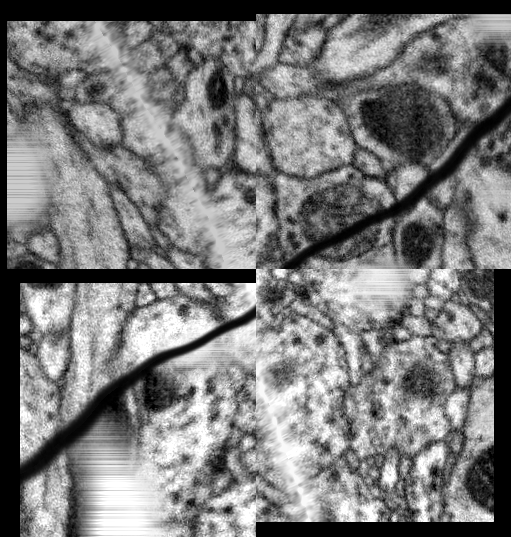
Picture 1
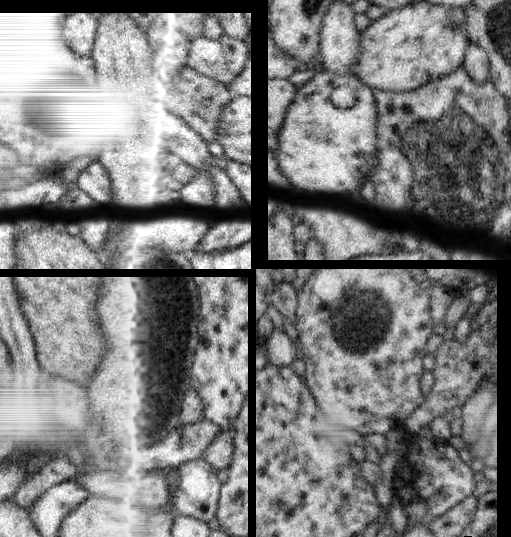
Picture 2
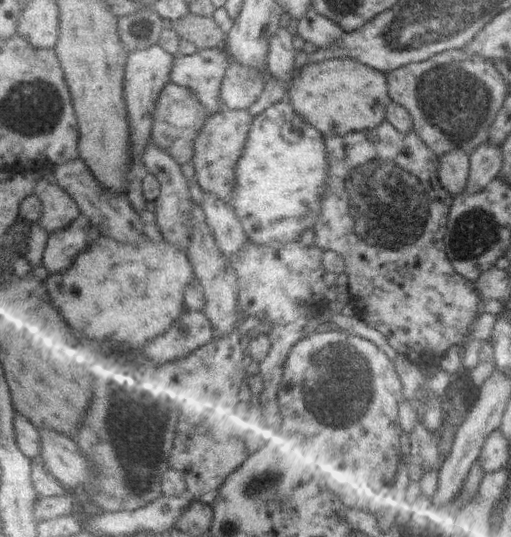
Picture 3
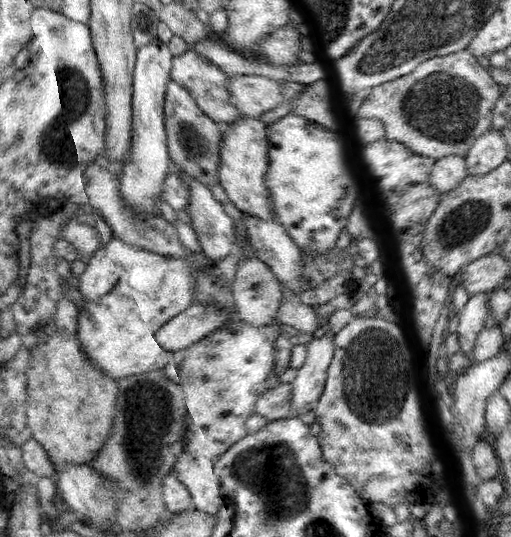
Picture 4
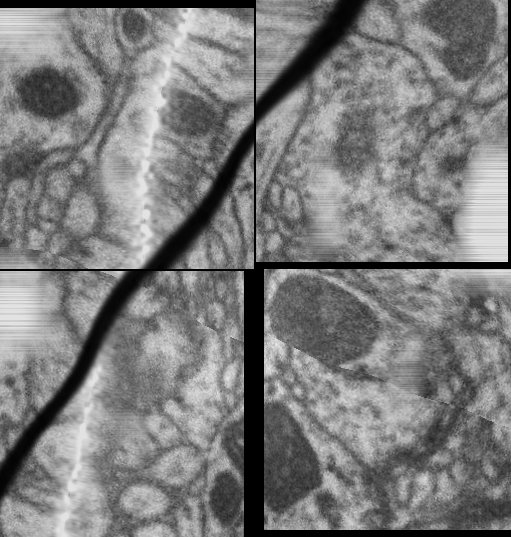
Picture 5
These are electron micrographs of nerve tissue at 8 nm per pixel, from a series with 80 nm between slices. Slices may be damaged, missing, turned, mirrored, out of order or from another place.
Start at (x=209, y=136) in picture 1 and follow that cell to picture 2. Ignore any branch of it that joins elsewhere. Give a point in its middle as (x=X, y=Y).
(x=296, y=16)

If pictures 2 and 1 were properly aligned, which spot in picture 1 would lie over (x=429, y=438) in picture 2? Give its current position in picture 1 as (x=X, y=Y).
(x=353, y=482)

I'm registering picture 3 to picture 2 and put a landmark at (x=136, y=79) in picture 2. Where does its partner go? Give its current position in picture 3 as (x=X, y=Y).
(x=104, y=74)

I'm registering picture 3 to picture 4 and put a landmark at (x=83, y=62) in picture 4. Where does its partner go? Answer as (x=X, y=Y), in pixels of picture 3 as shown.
(x=54, y=81)

